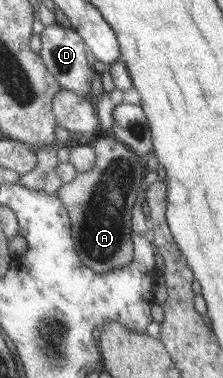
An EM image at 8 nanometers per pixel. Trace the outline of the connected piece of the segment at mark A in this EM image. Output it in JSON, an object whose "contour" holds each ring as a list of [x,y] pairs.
{"contour":[[[103,134],[91,143],[97,154],[97,164],[89,172],[76,173],[76,177],[69,183],[62,183],[57,191],[57,196],[65,205],[70,216],[72,237],[77,254],[82,262],[91,270],[99,274],[110,270],[129,266],[134,260],[134,234],[131,226],[134,202],[137,194],[143,188],[143,180],[146,180],[146,160],[141,157],[124,142],[119,142],[110,134]]]}

